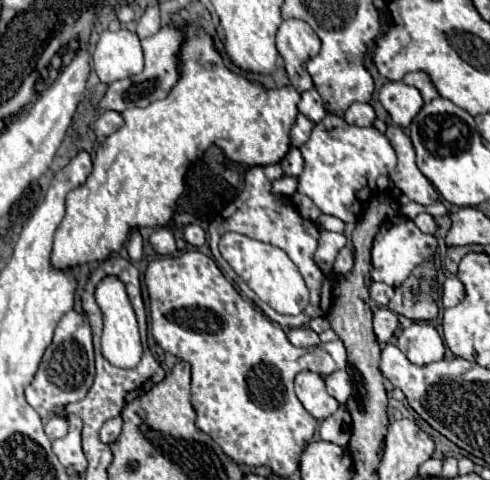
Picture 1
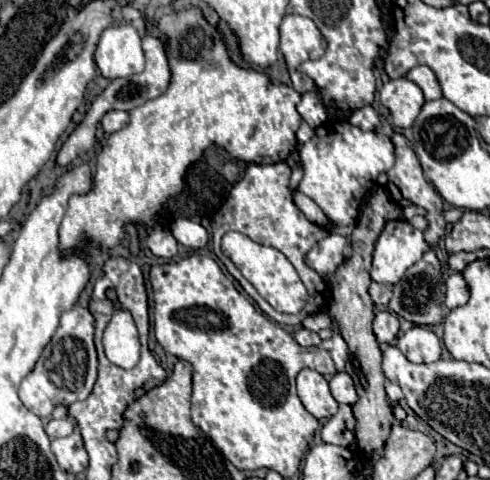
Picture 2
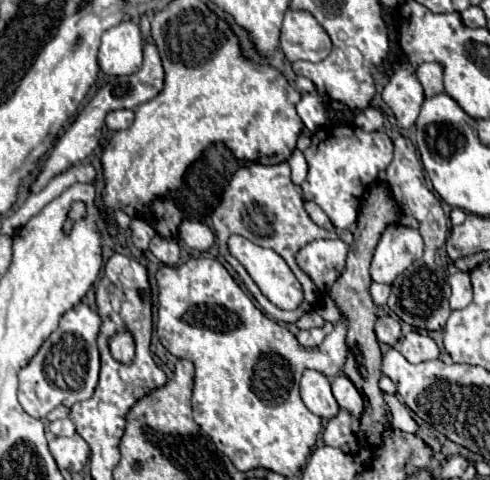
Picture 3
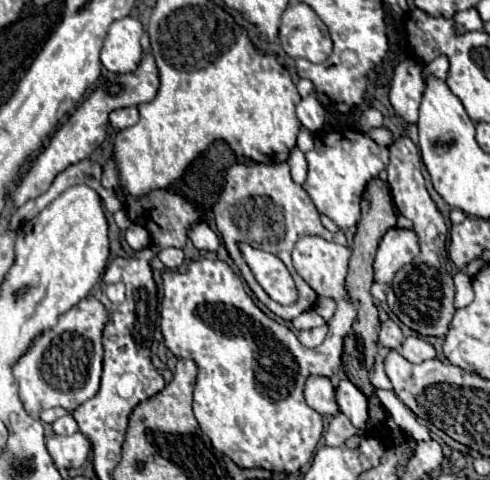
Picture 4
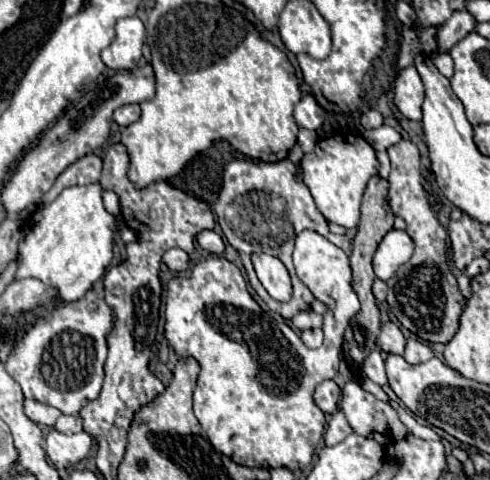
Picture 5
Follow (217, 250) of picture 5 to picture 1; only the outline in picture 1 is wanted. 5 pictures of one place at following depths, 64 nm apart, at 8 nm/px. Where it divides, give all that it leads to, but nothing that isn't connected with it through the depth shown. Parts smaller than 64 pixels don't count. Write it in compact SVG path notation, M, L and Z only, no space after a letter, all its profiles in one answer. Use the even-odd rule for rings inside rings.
M186 226L184 228L184 238L188 244L192 244L194 248L200 248L204 246L206 242L206 232L200 228L200 226Z

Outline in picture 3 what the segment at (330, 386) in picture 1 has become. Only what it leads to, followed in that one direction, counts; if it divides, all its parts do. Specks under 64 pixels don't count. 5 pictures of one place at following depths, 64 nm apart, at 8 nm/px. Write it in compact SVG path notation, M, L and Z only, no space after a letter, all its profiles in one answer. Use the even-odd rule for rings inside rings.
M340 374L332 382L332 394L342 408L348 408L356 418L360 418L360 408L364 408L364 400L360 392L354 388L354 384L344 374Z

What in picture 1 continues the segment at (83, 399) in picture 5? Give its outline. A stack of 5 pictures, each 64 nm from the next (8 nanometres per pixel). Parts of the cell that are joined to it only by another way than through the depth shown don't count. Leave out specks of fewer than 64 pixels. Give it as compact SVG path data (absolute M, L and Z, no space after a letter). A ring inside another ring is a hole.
M68 312L62 316L62 320L56 326L54 340L46 348L44 358L40 362L40 368L32 380L32 384L26 388L26 400L28 404L40 414L42 420L52 418L62 406L70 402L78 402L86 396L94 380L94 350L92 350L92 332L88 318L84 312Z

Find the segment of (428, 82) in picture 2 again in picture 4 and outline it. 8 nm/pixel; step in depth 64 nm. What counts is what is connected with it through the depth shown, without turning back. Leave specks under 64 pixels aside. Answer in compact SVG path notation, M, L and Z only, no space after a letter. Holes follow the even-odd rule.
M440 56L440 58L424 64L422 66L422 76L424 76L424 80L430 78L430 76L436 76L436 78L444 80L448 76L448 60L444 56Z

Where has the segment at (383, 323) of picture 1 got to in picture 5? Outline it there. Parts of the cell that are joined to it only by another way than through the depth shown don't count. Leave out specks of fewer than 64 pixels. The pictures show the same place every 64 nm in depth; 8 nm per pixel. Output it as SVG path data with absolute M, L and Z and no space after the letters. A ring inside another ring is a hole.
M394 322L382 324L382 332L378 336L378 346L388 354L402 354L406 338Z

